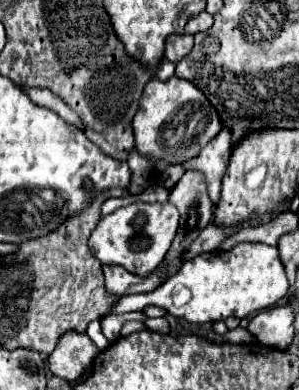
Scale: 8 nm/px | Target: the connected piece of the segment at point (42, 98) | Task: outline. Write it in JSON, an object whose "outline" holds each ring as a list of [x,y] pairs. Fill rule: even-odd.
{"outline":[[[21,86],[21,88],[26,92],[30,99],[41,106],[47,107],[55,111],[59,117],[61,117],[65,122],[75,125],[82,131],[85,131],[85,127],[80,120],[79,116],[70,109],[63,100],[55,95],[51,90],[41,90],[38,87],[26,87]]]}

